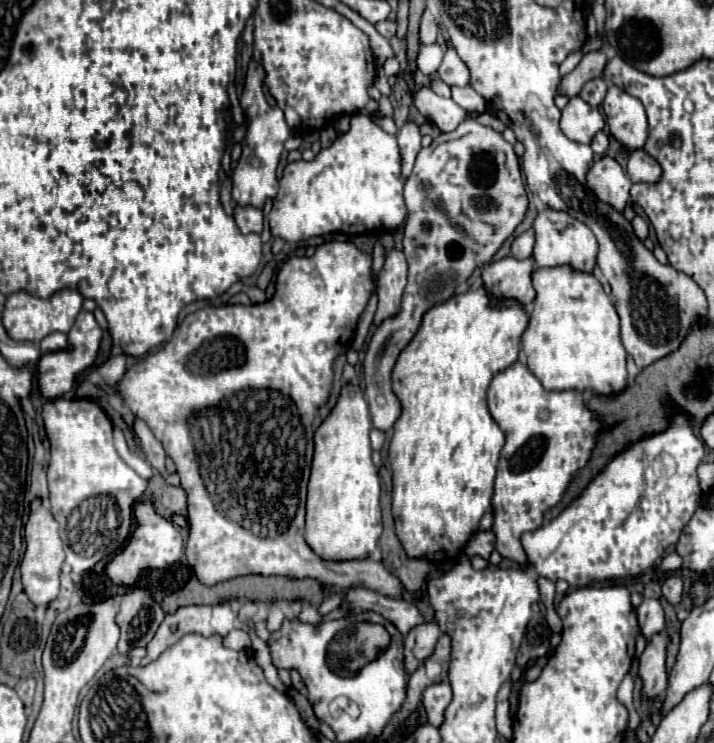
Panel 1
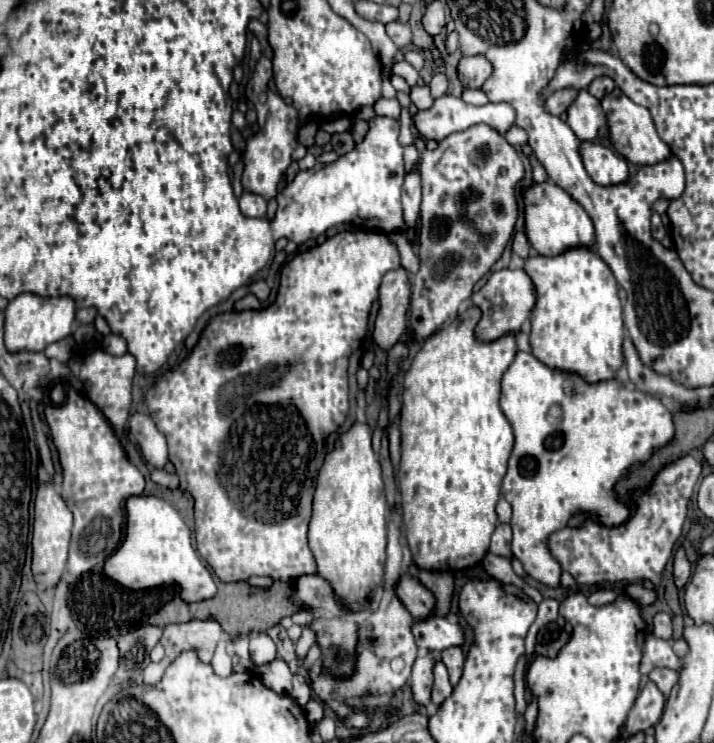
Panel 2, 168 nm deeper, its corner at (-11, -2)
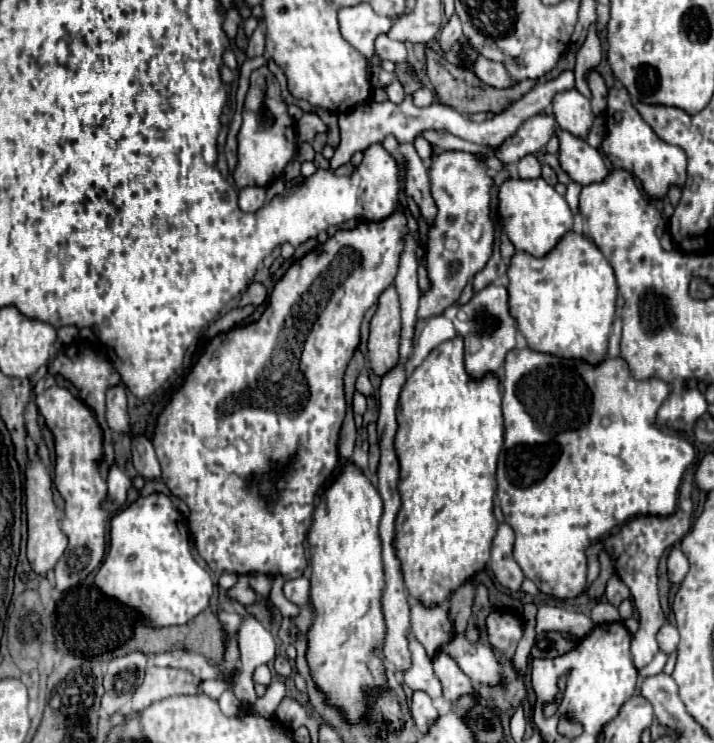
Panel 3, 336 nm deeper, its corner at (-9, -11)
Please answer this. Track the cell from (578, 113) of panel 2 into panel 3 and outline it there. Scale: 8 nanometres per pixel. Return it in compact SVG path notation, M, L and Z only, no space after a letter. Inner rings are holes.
M576 89L558 93L554 97L552 111L554 111L554 117L560 125L560 129L564 129L580 139L588 137L588 133L592 129L590 101L584 95L580 95Z

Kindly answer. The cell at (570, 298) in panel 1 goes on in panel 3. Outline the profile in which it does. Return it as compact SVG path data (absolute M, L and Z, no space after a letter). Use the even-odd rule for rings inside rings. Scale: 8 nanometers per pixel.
M568 233L546 257L532 257L526 253L516 253L508 267L508 295L510 295L510 313L514 315L520 333L526 337L528 347L548 355L558 355L562 359L582 359L584 363L598 365L606 359L608 337L614 323L616 311L616 279L610 263L594 247L592 241L578 233Z

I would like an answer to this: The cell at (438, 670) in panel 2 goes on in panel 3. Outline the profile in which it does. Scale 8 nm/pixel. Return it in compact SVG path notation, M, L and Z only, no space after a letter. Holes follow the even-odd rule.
M410 637L410 651L412 651L412 667L402 675L404 681L408 683L410 689L420 689L420 691L426 691L432 699L440 699L442 683L434 675L430 655L414 637Z

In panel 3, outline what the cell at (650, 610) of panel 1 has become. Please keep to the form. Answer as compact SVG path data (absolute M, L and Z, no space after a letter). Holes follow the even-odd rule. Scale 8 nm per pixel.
M664 623L664 625L660 627L656 639L658 639L660 651L664 651L664 653L672 653L672 651L676 649L676 645L678 645L678 631L676 631L674 625Z

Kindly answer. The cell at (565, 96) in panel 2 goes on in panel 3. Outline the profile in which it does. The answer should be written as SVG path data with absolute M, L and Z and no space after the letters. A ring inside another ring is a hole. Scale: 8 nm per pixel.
M538 113L528 119L500 149L498 157L504 163L516 163L528 153L538 153L546 147L548 139L556 131L556 119L552 113Z

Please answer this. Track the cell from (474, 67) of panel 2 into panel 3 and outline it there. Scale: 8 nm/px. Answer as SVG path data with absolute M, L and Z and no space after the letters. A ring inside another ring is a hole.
M478 55L478 59L472 65L472 71L476 73L478 79L482 79L490 87L496 87L496 89L510 87L510 77L502 63L496 63L496 61L490 61L490 59Z

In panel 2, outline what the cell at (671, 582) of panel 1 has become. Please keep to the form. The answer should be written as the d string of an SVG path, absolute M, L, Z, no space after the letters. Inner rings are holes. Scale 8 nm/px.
M680 546L674 556L674 582L678 588L686 586L686 582L690 578L690 568L692 568L692 564L686 558L686 550L684 550L684 546Z

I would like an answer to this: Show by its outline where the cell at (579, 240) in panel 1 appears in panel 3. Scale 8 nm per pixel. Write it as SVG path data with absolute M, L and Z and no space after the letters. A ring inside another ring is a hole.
M542 177L538 179L508 179L498 191L498 211L502 215L504 231L518 251L526 251L534 257L550 253L558 241L574 229L574 213L566 199L554 191Z

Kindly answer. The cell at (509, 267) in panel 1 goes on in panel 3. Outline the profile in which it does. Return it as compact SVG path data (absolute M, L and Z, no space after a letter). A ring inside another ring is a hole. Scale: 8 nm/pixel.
M488 285L478 291L466 305L454 305L444 311L444 315L454 323L456 333L464 337L466 343L466 371L480 379L488 371L498 371L506 359L506 353L516 347L516 321L508 309L508 289L498 285Z

